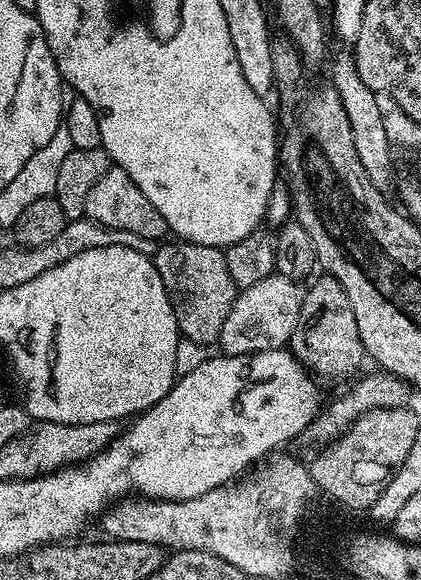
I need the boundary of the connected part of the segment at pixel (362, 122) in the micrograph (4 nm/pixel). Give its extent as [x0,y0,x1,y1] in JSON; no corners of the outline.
[332,53,396,195]

